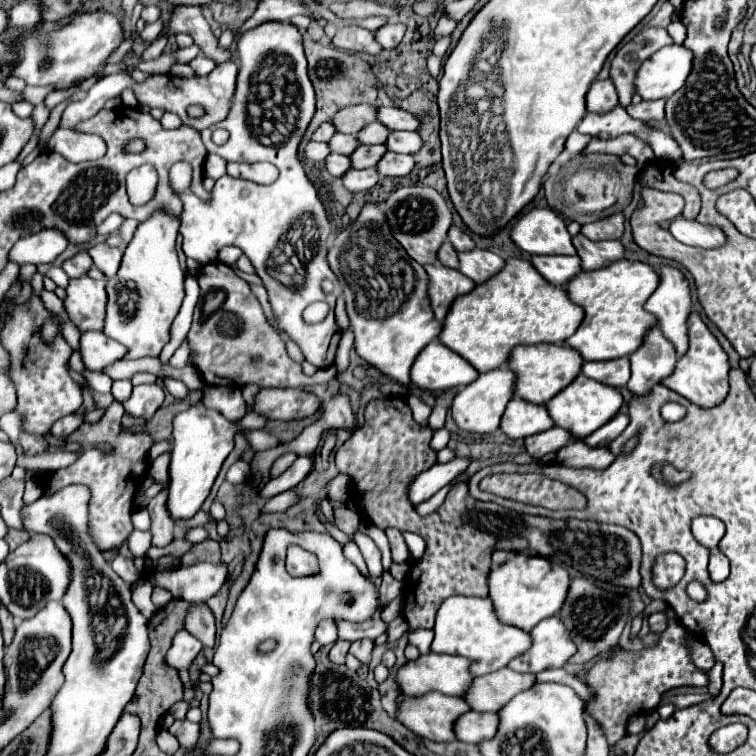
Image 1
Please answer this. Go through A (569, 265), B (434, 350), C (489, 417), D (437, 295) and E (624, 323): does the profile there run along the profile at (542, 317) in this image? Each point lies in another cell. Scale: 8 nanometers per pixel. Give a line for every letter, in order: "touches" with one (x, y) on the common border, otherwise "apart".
A: touches (543, 277)
B: touches (459, 355)
C: touches (491, 370)
D: touches (455, 298)
E: touches (578, 307)

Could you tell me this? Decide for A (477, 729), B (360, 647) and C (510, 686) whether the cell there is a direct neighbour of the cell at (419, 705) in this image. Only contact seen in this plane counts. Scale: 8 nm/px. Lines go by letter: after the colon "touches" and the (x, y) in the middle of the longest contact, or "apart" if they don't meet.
A: touches (455, 721)
B: apart
C: touches (466, 702)

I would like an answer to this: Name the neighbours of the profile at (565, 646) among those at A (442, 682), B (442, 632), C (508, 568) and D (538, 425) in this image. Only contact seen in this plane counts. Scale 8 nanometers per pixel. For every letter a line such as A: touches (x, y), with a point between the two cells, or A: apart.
A: apart
B: touches (525, 651)
C: touches (542, 620)
D: apart

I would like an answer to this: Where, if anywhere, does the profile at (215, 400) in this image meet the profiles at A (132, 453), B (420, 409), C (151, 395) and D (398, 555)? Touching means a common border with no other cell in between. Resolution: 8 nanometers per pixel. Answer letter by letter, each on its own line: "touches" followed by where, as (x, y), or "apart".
A: apart
B: apart
C: apart
D: apart

